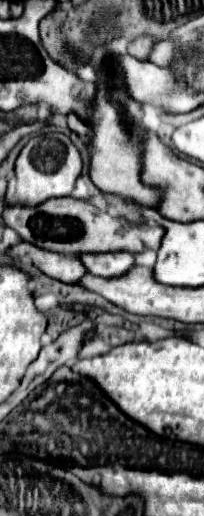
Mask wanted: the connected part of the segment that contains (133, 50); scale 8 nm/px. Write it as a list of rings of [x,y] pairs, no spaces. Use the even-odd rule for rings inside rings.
[[[150,36],[138,37],[136,41],[132,41],[128,45],[128,53],[136,59],[146,59],[148,57],[148,51],[152,49],[152,45],[156,43],[155,39]]]

